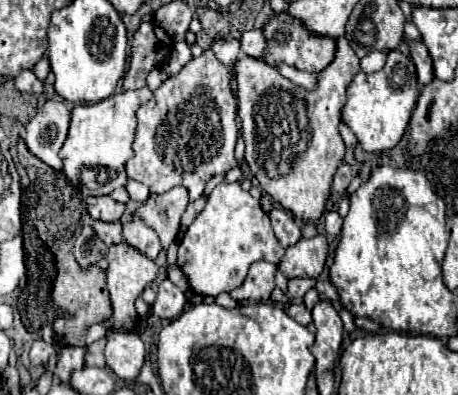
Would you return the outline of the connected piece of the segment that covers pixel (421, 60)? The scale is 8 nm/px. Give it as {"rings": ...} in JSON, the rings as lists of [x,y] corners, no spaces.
{"rings":[[[406,40],[406,44],[410,50],[410,60],[414,62],[416,72],[418,72],[418,82],[428,84],[434,78],[434,74],[432,74],[432,60],[426,52],[424,42],[422,40]]]}

